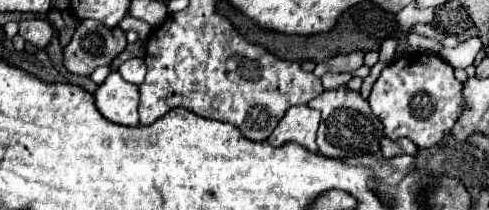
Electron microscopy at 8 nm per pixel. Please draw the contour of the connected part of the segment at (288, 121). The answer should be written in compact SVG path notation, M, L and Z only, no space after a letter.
M292 106L276 130L270 134L268 142L272 146L282 146L286 142L296 142L306 146L312 152L318 152L316 146L316 130L320 122L320 112L308 108L308 106Z

